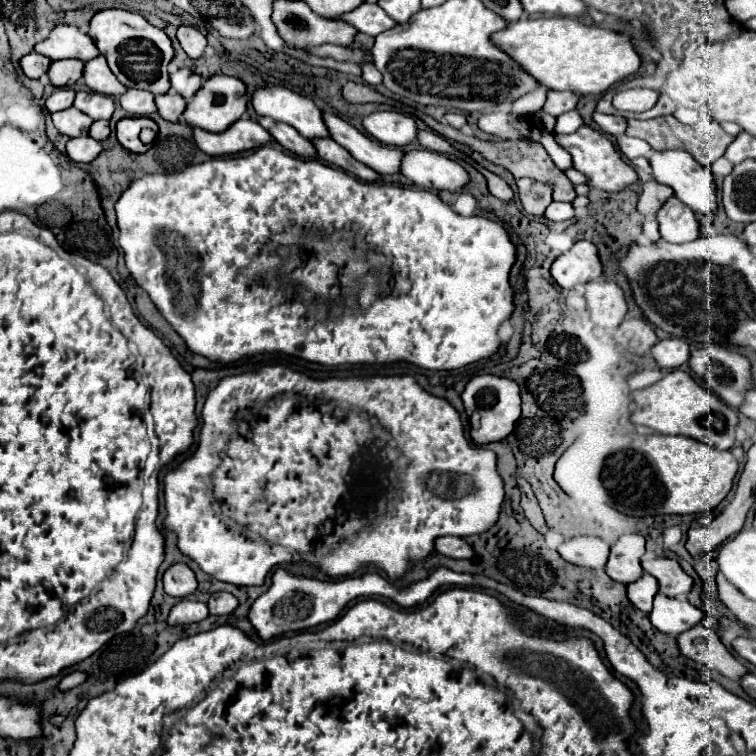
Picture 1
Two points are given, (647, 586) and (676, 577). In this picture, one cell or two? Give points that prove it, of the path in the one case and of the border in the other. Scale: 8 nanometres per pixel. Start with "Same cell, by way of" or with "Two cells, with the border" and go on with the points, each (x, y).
Two cells, with the border (646, 573), (651, 574), (658, 581), (659, 593)

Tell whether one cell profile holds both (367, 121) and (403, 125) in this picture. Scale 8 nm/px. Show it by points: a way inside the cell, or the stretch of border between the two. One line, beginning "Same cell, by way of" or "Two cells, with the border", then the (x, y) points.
Same cell, by way of (400, 135)

